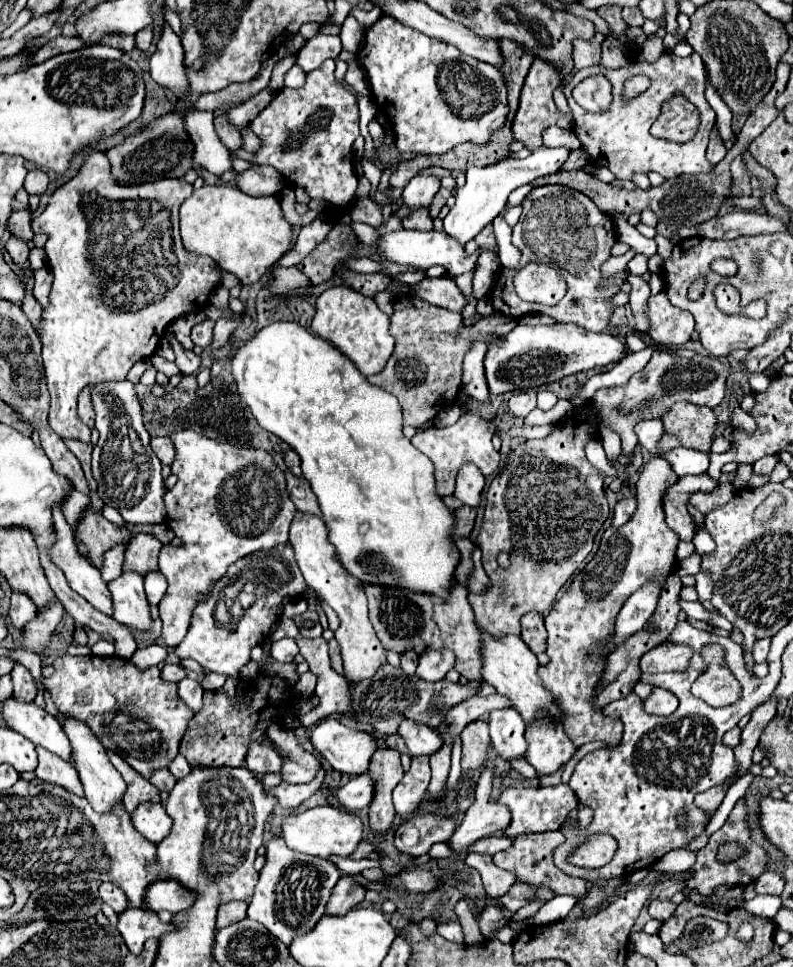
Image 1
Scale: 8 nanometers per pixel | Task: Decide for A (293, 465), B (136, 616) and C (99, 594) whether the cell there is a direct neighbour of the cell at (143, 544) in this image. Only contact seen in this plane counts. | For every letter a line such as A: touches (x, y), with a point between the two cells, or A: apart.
A: apart
B: touches (133, 571)
C: apart

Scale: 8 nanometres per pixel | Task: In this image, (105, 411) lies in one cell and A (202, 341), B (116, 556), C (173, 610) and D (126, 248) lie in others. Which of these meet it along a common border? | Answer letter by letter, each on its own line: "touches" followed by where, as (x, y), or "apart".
A: apart
B: apart
C: touches (164, 505)
D: touches (106, 380)

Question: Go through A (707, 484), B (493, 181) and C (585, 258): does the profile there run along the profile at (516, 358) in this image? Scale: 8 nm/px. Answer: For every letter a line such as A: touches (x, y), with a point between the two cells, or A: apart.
A: apart
B: apart
C: touches (580, 326)

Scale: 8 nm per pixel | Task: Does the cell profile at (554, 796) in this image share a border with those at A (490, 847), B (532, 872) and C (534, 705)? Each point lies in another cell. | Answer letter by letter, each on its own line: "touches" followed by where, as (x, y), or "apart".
A: touches (507, 836)
B: touches (536, 832)
C: apart

